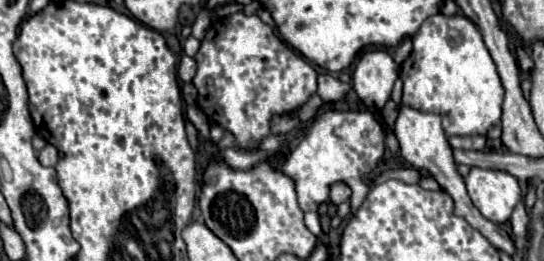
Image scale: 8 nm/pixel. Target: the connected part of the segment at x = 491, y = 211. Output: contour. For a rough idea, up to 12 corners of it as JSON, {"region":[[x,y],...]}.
{"region":[[471,167],[465,187],[493,223],[523,199],[519,181],[499,169]]}

